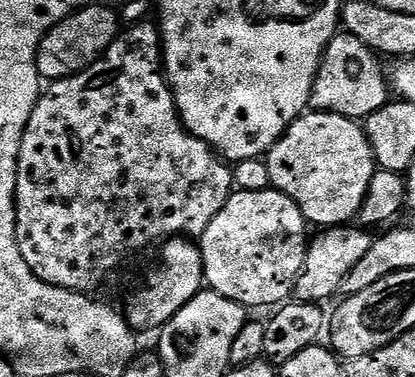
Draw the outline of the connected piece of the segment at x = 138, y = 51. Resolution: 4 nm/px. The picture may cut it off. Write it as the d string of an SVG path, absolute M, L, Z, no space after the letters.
M155 21L136 22L129 30L121 29L97 62L74 76L55 79L49 86L52 87L49 90L47 87L41 93L38 104L26 124L20 155L16 161L16 239L22 252L22 260L30 264L34 276L58 288L93 292L92 290L98 289L123 264L127 254L132 254L135 250L144 250L147 246L154 245L156 241L159 243L161 240L180 235L199 236L206 232L210 220L214 220L214 216L222 212L226 200L234 193L232 174L228 171L231 169L229 163L225 162L212 147L184 127L184 121L180 119L172 95L172 88L168 85L164 73L160 27Z

